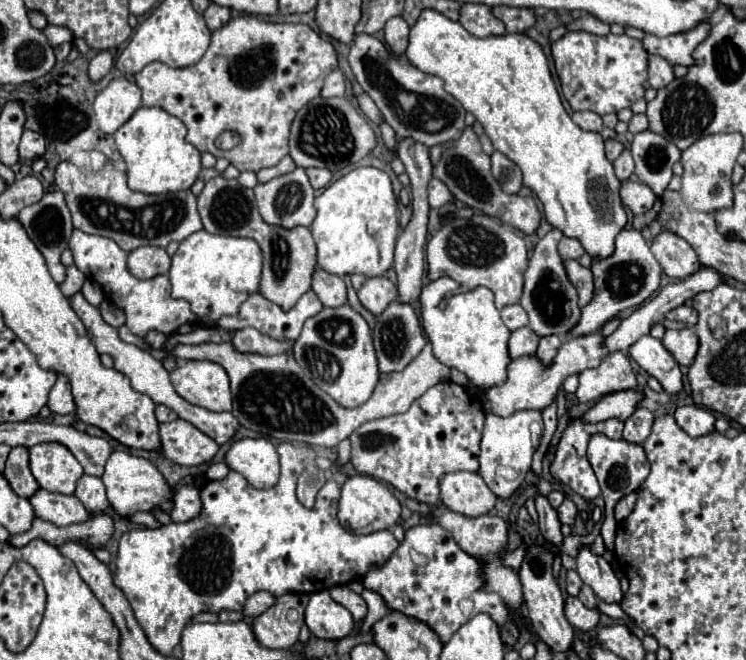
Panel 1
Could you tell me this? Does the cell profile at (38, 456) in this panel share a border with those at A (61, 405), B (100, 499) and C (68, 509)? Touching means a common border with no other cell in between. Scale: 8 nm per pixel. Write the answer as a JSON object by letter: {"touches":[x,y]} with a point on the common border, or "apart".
{"A":"apart","B":{"touches":[77,482]},"C":{"touches":[56,492]}}

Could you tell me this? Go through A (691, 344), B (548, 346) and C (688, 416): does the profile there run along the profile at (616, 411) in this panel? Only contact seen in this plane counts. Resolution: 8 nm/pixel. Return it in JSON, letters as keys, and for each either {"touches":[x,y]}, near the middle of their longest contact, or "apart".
{"A":"apart","B":"apart","C":"apart"}

